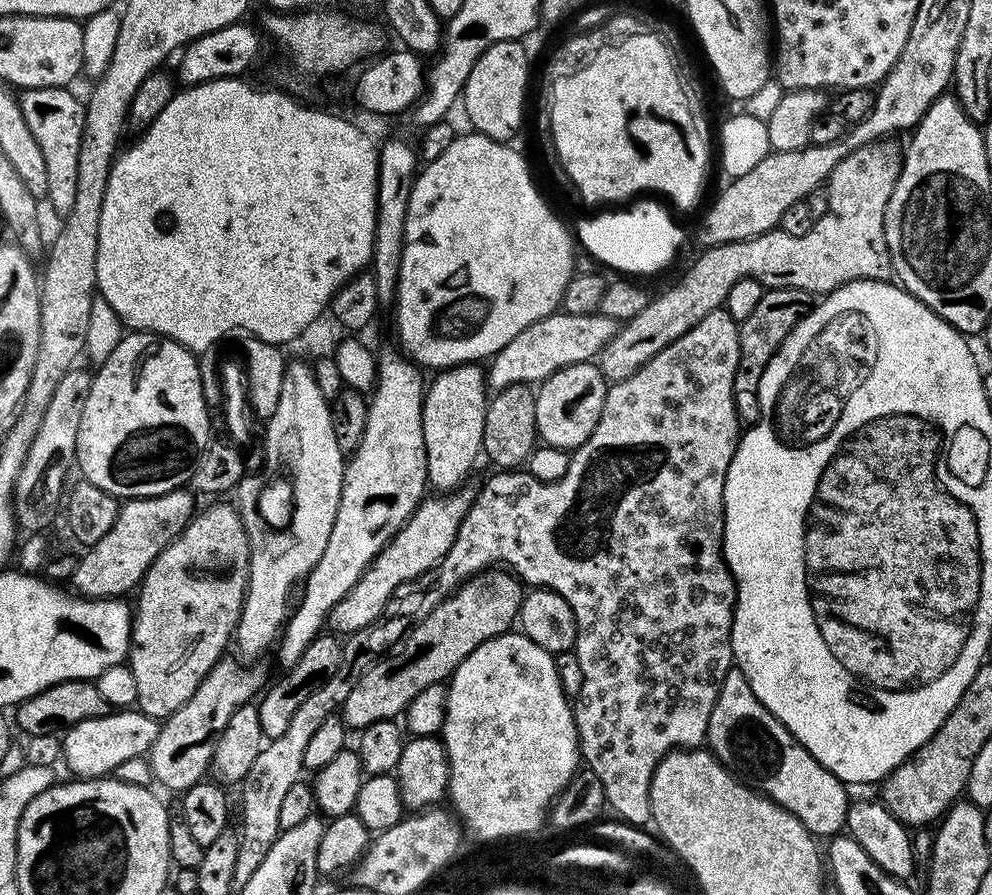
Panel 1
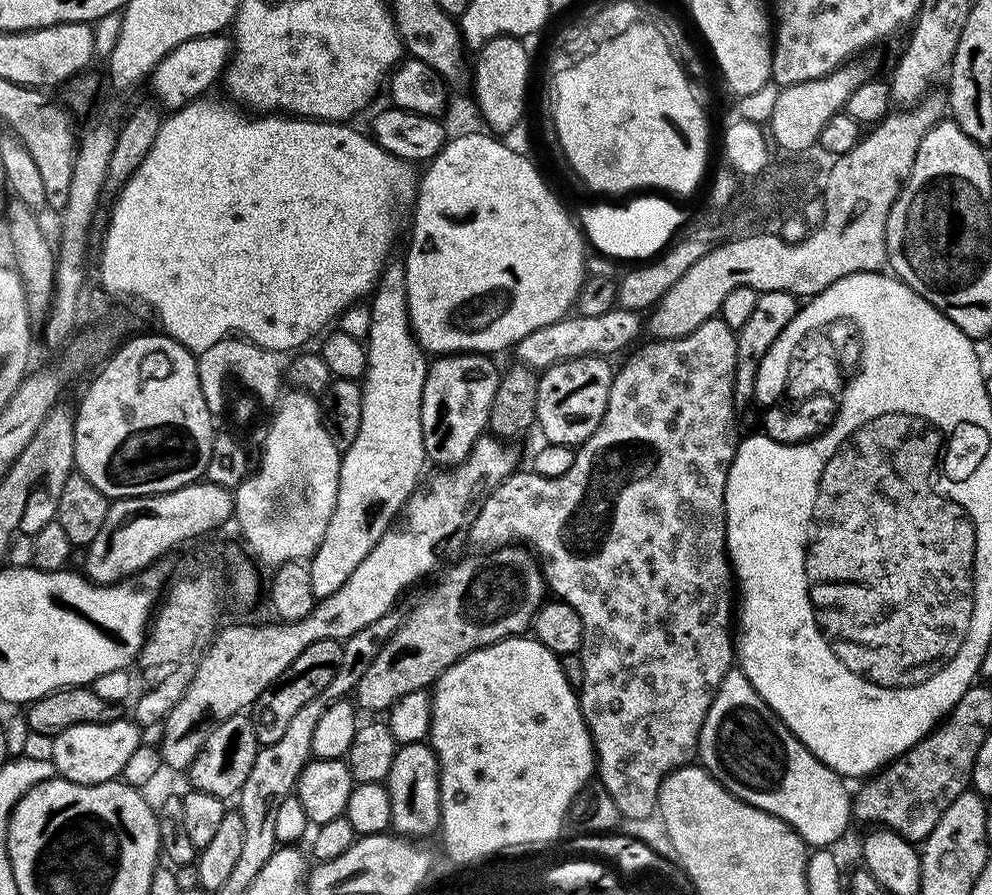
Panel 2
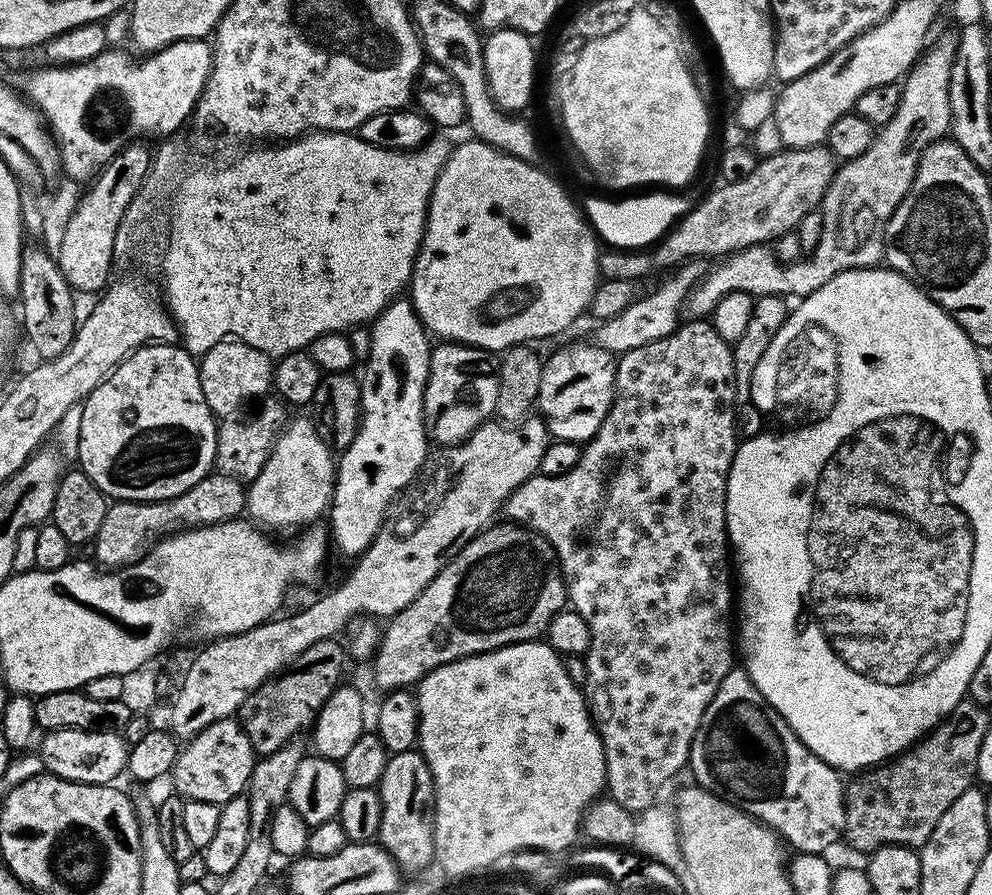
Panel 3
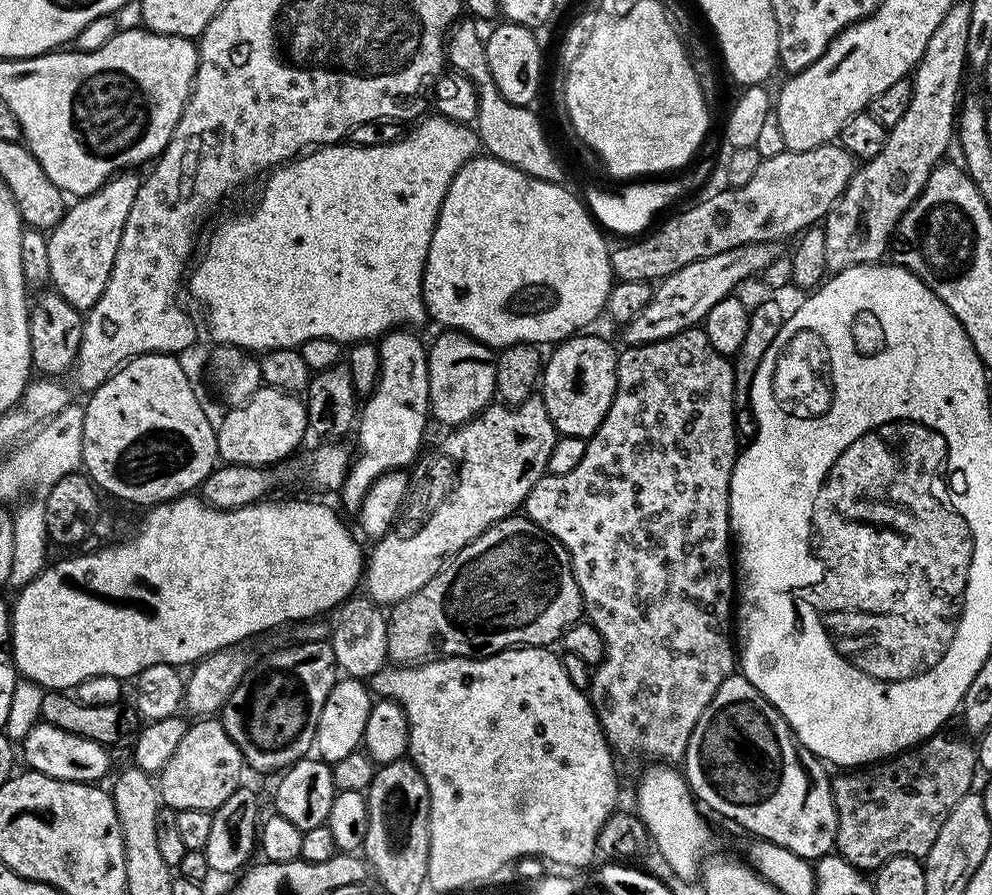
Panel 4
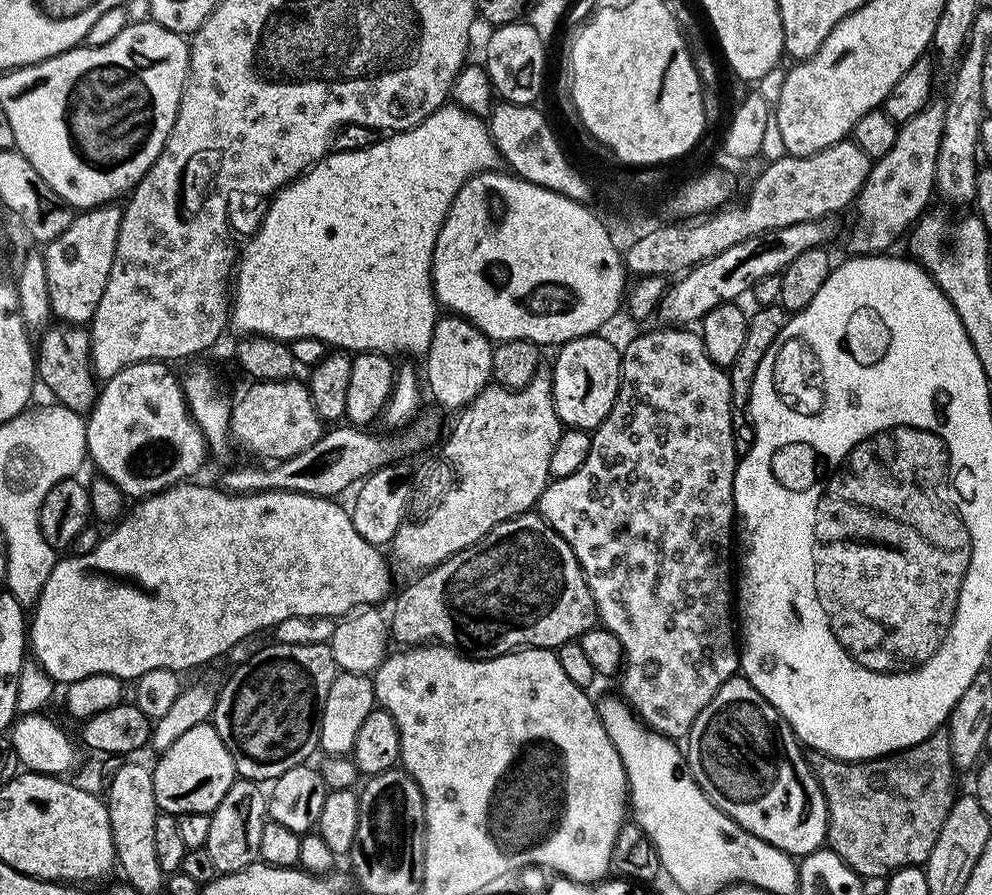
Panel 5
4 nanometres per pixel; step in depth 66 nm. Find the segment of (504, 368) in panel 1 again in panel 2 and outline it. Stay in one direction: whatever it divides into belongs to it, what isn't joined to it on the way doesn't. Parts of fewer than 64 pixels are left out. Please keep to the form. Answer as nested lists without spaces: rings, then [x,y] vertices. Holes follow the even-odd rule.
[[[614,307],[606,310],[606,314],[597,314],[594,318],[569,314],[563,320],[544,326],[542,330],[534,330],[534,334],[526,334],[526,338],[522,338],[514,345],[515,359],[526,368],[547,370],[558,362],[573,360],[579,356],[612,358],[615,352],[620,352],[623,348],[631,349],[637,343],[635,340],[639,338],[640,332],[642,336],[640,312]]]

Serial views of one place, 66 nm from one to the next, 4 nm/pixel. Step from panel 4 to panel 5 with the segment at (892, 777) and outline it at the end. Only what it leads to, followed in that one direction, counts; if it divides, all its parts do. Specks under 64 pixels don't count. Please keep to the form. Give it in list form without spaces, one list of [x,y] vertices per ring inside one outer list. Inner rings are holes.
[[[938,730],[912,748],[891,752],[876,760],[839,760],[814,751],[809,751],[807,757],[828,803],[827,847],[838,854],[838,858],[842,858],[842,862],[846,862],[850,870],[854,870],[862,878],[887,878],[899,868],[914,868],[928,863],[930,850],[934,850],[934,842],[938,842],[942,822],[946,822],[946,814],[958,795],[958,769],[950,754],[947,731]]]

